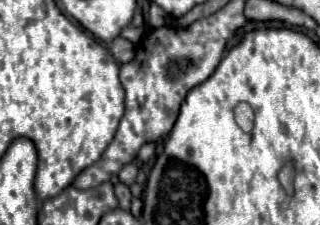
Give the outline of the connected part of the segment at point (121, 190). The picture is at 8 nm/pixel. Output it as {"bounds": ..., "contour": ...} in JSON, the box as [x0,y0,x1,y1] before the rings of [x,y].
{"bounds":[115,183,131,209],"contour":[[[117,183],[115,185],[115,195],[119,199],[119,207],[121,209],[129,209],[129,205],[131,205],[131,191],[129,191],[129,187],[125,183]]]}

